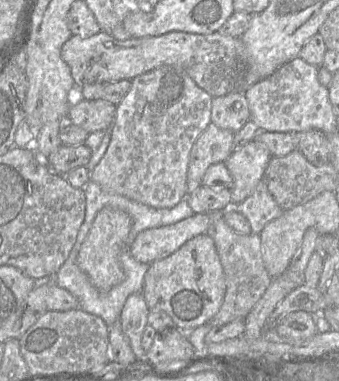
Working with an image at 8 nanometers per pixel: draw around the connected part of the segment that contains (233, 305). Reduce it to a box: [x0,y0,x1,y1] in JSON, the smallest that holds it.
[206,211,272,327]

